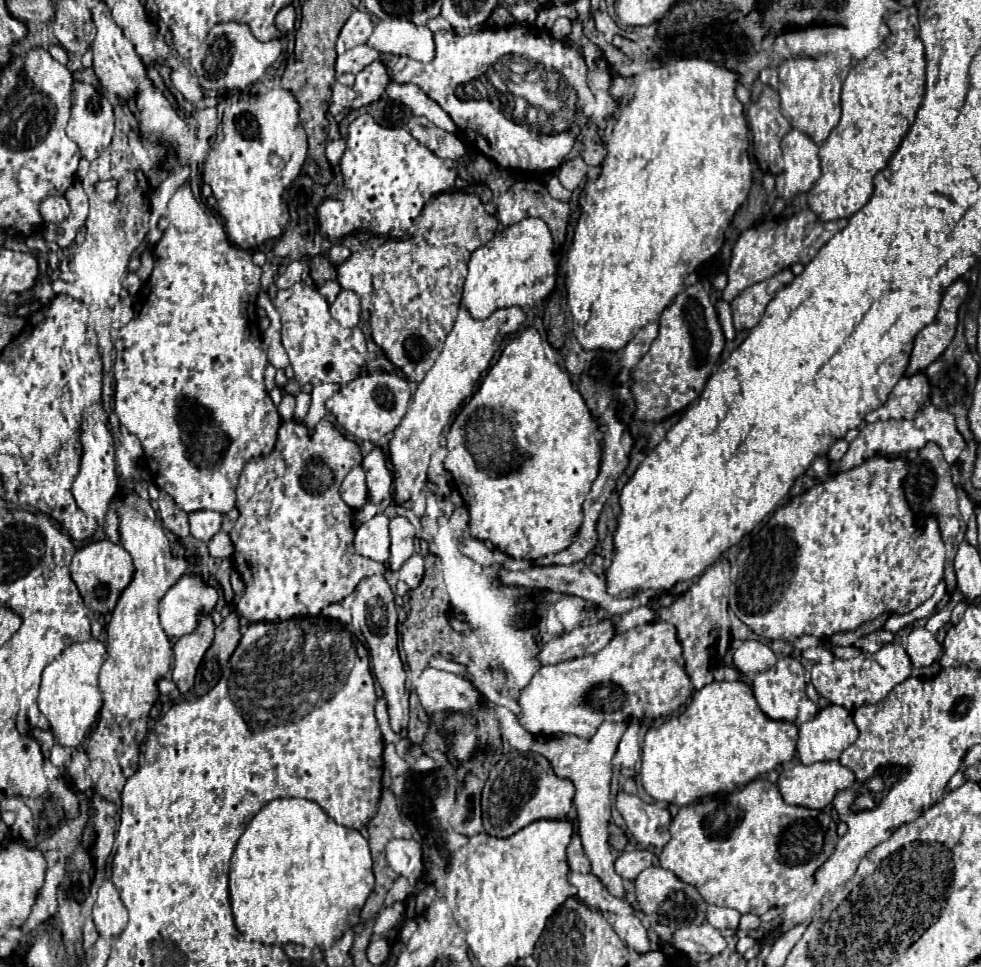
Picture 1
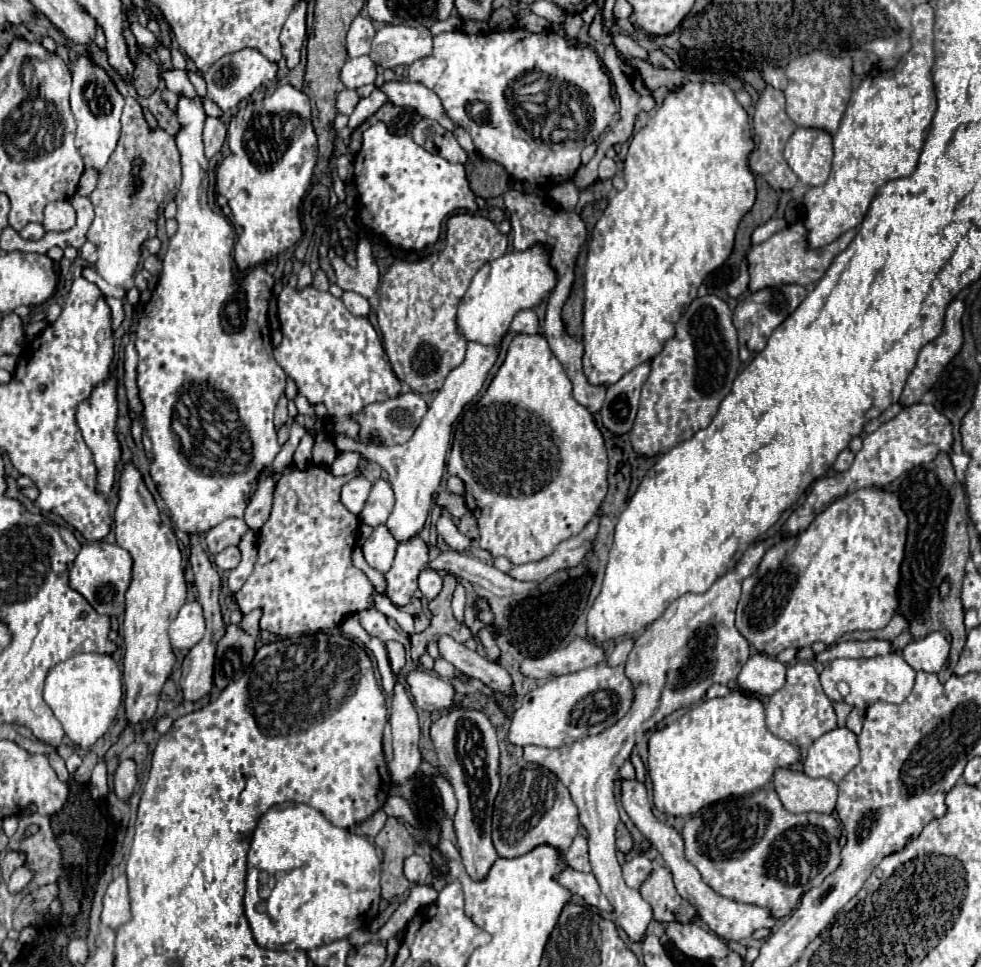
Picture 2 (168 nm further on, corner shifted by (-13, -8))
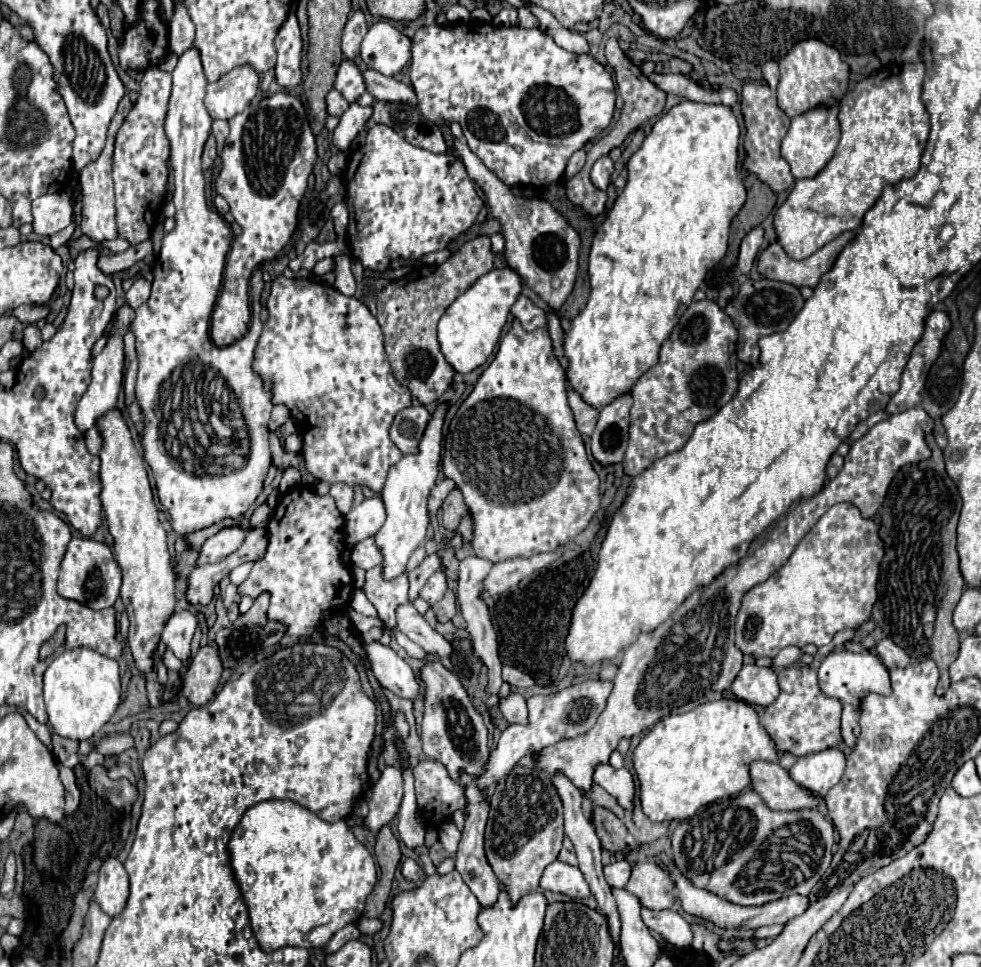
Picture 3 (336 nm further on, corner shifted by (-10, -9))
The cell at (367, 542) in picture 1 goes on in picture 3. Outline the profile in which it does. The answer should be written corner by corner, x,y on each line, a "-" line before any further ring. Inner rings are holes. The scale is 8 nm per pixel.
366,538
362,542
358,542
352,548
352,566
354,568
362,568
362,570
370,570
374,566
378,566
382,562
382,554
378,552
376,544
372,538

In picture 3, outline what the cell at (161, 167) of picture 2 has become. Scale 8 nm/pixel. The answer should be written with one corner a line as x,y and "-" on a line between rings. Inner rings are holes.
124,96
118,104
118,110
110,122
108,128
108,136
106,136
106,146
102,150
102,154
98,156
98,160
86,164
86,168
80,172
80,194
82,194
82,222
80,222
80,230
82,234
90,236
94,242
100,240
110,240
116,238
116,220
114,220
114,188
112,188
112,152
114,152
114,138
118,128
122,126
126,114
130,112
132,102
128,96

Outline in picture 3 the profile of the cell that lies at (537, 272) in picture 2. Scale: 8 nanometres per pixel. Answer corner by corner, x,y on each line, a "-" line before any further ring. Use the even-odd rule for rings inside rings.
498,268
478,278
468,292
458,296
448,306
448,310
438,322
438,344
446,362
454,368
454,372
468,374
486,362
486,358
492,354
500,338
510,308
518,298
520,290
522,280
512,268

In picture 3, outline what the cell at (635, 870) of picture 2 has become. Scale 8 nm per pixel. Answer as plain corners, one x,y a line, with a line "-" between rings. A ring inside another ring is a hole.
626,860
604,866
604,876
606,876
606,882
610,884
610,888
624,888
630,878
630,872
632,872
632,864

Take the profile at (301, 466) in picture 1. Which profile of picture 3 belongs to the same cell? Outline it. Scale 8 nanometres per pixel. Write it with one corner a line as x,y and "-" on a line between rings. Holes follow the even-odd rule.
298,488
282,496
268,522
268,550
264,558
254,562
250,576
238,586
238,592
252,598
264,590
270,592
270,620
288,624
290,636
312,632
322,618
348,606
348,586
350,594
354,590
354,578
352,574
348,576
348,568
342,566
340,558
346,546
342,526
344,518
328,494
318,496
312,490

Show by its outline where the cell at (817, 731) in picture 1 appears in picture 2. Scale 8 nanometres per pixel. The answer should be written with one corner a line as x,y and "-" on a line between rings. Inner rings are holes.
837,727
813,741
803,765
809,777
827,777
839,783
857,763
857,735
847,727

